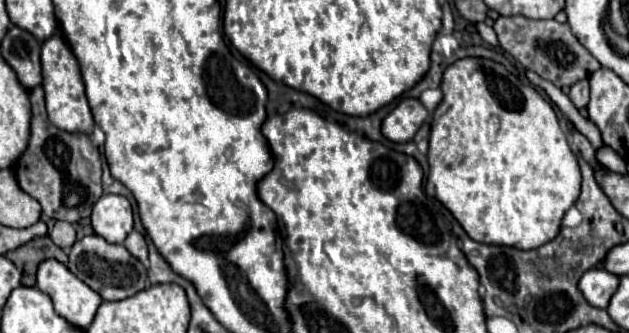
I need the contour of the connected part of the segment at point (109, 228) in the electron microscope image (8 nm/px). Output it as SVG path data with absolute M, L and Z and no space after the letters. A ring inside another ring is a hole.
M104 194L92 210L92 228L108 242L122 244L134 228L132 206L120 194Z

